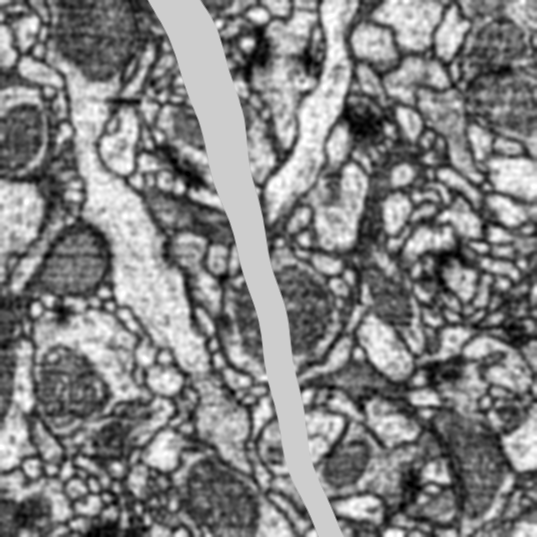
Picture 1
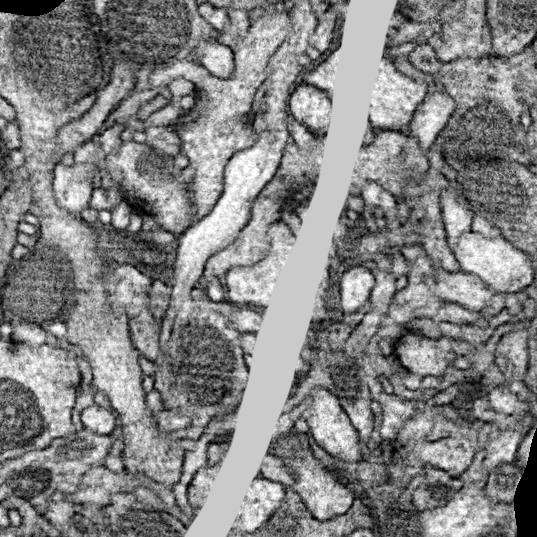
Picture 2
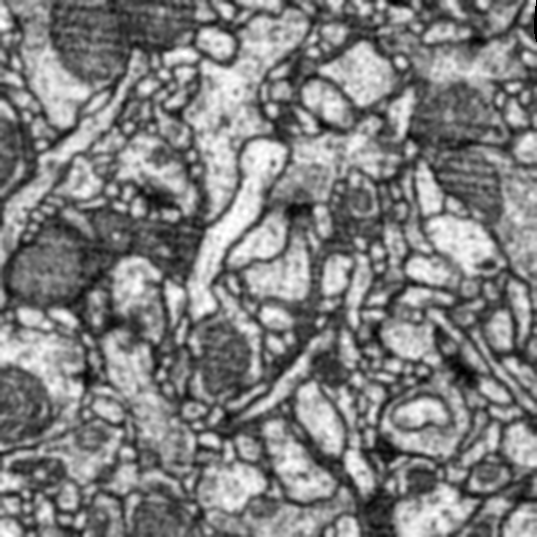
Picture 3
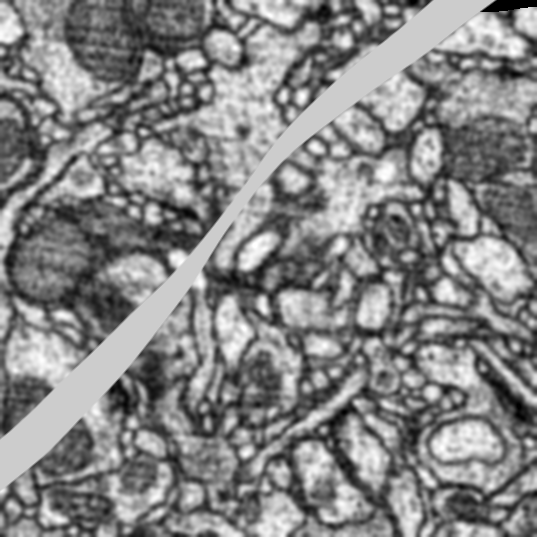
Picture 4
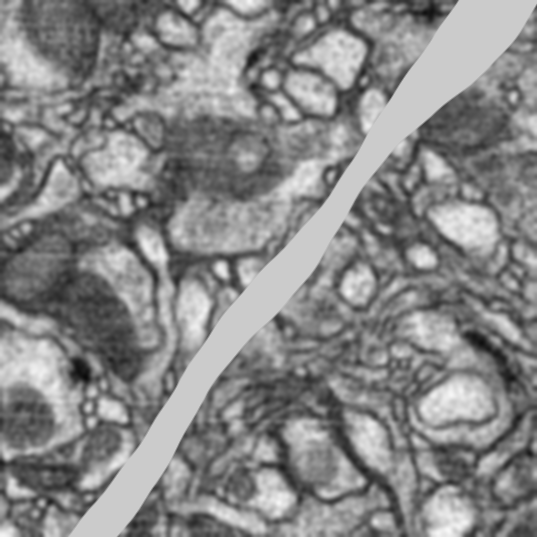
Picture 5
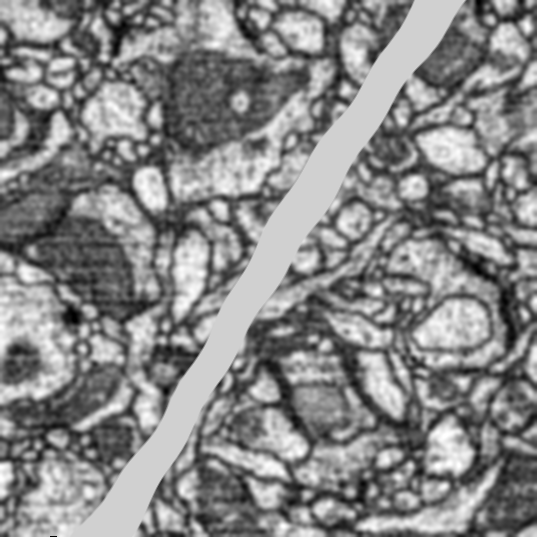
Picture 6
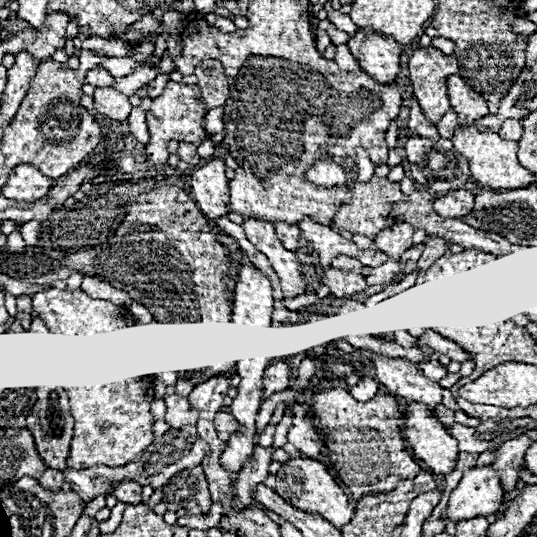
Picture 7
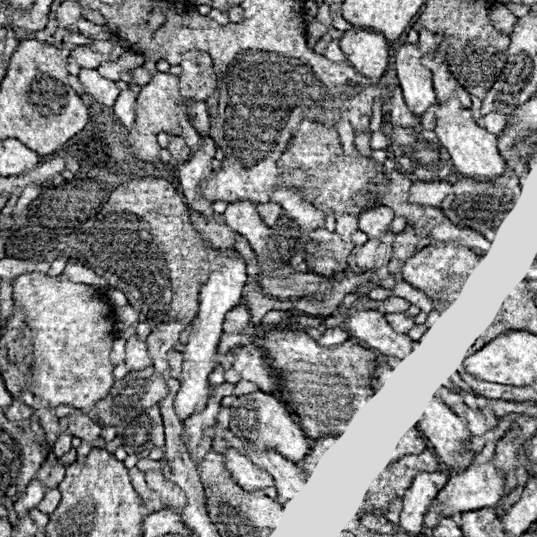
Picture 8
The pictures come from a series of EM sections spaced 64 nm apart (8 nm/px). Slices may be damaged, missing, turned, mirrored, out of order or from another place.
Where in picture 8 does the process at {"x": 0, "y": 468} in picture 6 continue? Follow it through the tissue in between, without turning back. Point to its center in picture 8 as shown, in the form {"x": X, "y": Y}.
{"x": 29, "y": 499}

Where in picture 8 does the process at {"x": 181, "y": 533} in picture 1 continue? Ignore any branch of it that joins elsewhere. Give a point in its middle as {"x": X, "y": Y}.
{"x": 170, "y": 494}

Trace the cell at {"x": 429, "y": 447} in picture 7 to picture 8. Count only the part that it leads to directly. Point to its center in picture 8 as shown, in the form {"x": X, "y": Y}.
{"x": 449, "y": 436}

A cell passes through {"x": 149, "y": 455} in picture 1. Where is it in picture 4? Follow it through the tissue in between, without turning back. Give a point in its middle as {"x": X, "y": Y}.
{"x": 203, "y": 522}

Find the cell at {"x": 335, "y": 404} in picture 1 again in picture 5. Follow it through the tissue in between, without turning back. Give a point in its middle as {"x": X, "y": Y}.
{"x": 267, "y": 451}

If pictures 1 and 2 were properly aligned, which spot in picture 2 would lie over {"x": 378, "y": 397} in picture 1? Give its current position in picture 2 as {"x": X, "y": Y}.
{"x": 314, "y": 469}

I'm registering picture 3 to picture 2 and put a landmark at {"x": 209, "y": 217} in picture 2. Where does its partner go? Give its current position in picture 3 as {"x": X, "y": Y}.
{"x": 227, "y": 211}

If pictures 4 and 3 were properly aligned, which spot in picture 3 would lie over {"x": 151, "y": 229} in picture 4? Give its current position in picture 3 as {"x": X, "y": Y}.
{"x": 138, "y": 221}

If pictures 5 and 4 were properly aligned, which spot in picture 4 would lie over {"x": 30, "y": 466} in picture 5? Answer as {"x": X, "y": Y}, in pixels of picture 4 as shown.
{"x": 64, "y": 492}

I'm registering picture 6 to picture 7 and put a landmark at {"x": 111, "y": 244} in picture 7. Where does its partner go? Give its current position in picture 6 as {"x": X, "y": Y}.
{"x": 44, "y": 232}

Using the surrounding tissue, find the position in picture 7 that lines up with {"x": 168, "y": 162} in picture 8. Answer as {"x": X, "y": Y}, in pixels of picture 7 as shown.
{"x": 179, "y": 168}

